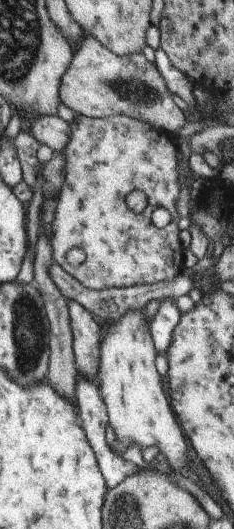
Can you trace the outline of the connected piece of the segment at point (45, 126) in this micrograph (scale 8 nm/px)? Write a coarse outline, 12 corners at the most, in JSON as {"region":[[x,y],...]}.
{"region":[[43,114],[28,124],[39,145],[59,153],[68,142],[69,123]]}

